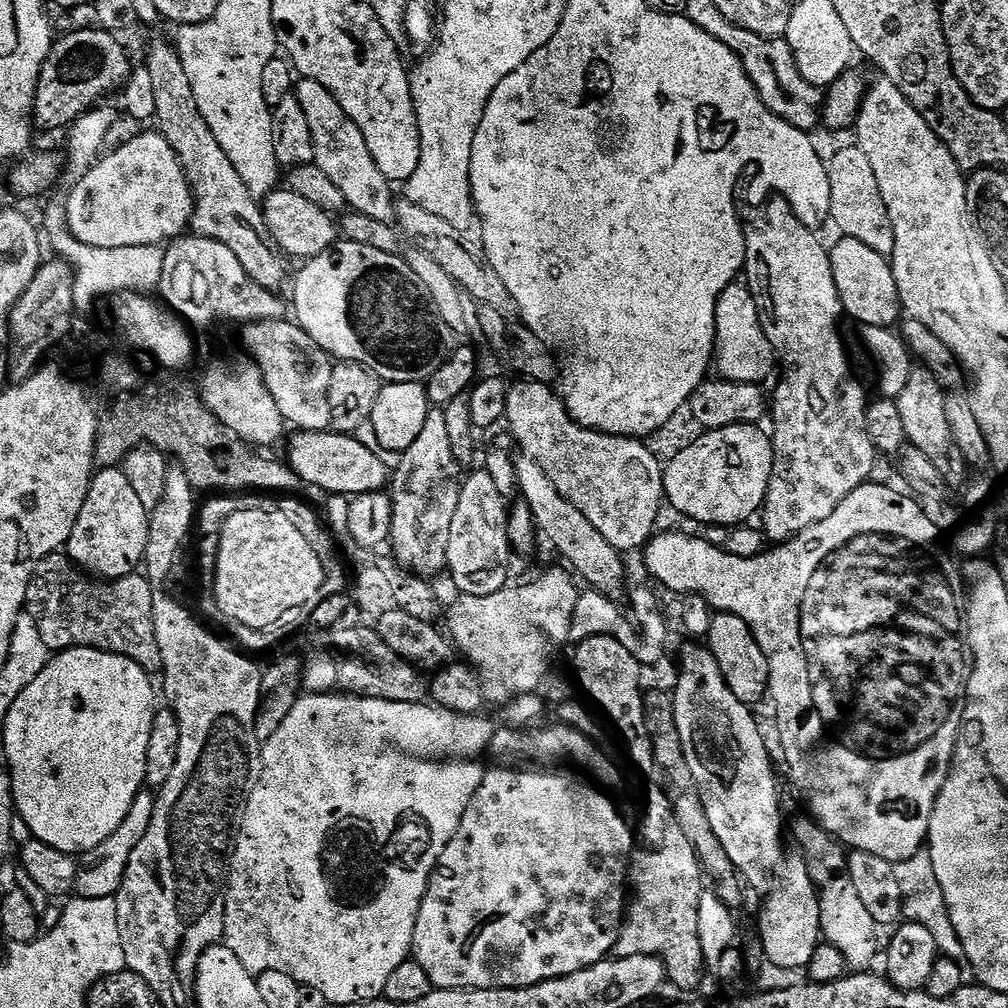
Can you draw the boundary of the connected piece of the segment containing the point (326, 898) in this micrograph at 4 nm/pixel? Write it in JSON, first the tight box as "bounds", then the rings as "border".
{"bounds":[222,694,494,1006],"border":[[[347,694],[301,695],[278,732],[260,749],[261,772],[232,870],[232,896],[229,896],[229,906],[226,907],[222,939],[238,962],[253,974],[290,974],[290,978],[297,980],[305,989],[313,988],[322,999],[332,1004],[363,1006],[368,1000],[381,999],[390,974],[412,956],[412,939],[418,922],[416,908],[428,869],[440,863],[446,846],[454,838],[474,794],[484,781],[486,764],[480,761],[480,755],[489,751],[493,735],[494,727],[484,714],[464,716],[432,702],[407,704]]]}

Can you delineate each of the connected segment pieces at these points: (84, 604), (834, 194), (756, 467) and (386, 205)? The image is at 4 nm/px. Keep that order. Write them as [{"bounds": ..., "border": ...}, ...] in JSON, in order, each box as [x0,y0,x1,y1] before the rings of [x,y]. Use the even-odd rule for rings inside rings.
[{"bounds":[26,554,162,673],"border":[[[64,554],[47,556],[36,565],[28,587],[26,612],[36,624],[42,642],[53,653],[67,648],[97,648],[138,662],[145,672],[159,673],[162,650],[158,650],[154,614],[154,585],[147,575],[133,574],[106,582],[106,596],[74,596],[78,588],[88,588],[90,578]]]},{"bounds":[827,146,894,257],"border":[[[859,146],[851,147],[834,153],[827,165],[830,180],[831,223],[836,223],[844,236],[865,243],[866,246],[870,246],[870,250],[878,250],[878,254],[891,257],[894,250],[894,226],[890,222],[888,208],[882,202],[874,166],[870,166],[870,158],[862,154]]]},{"bounds":[664,424,772,526],"border":[[[755,424],[730,425],[705,431],[689,448],[684,448],[664,468],[664,494],[684,516],[700,524],[730,524],[740,526],[764,507],[764,495],[772,477],[772,442],[767,431]]]},{"bounds":[295,79,396,226],"border":[[[301,79],[296,86],[295,97],[301,106],[303,114],[309,128],[310,134],[310,152],[314,154],[312,162],[322,173],[327,175],[330,181],[333,182],[340,192],[344,195],[347,207],[354,212],[361,213],[364,216],[369,216],[378,220],[382,226],[390,225],[395,221],[395,205],[396,198],[392,196],[393,188],[391,183],[386,179],[380,170],[377,168],[377,163],[374,162],[373,156],[370,154],[369,147],[363,138],[358,126],[354,125],[352,119],[341,108],[341,104],[318,82],[313,79]]]}]

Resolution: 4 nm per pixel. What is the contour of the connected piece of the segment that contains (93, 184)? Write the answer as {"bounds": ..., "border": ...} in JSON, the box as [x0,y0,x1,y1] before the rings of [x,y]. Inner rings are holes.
{"bounds":[72,130,193,247],"border":[[[152,130],[126,141],[124,145],[121,143],[116,150],[118,155],[112,156],[111,162],[92,172],[84,184],[75,186],[76,193],[72,195],[72,200],[76,220],[72,228],[76,231],[78,242],[94,247],[150,247],[185,235],[193,217],[193,194],[184,168],[166,138],[159,131]]]}

